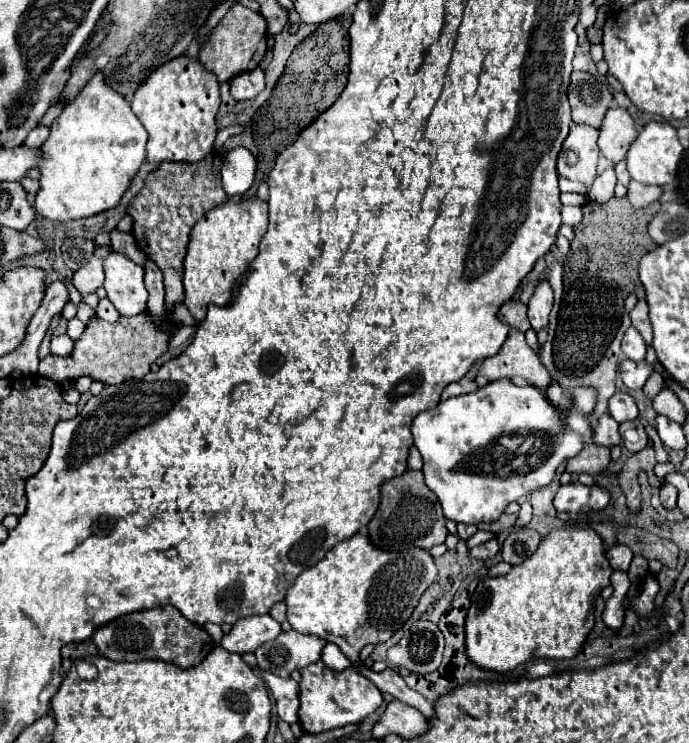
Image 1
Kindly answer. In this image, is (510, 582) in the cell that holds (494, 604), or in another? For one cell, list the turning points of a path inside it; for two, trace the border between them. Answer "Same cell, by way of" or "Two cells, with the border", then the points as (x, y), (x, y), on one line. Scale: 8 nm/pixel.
Same cell, by way of (504, 593)

